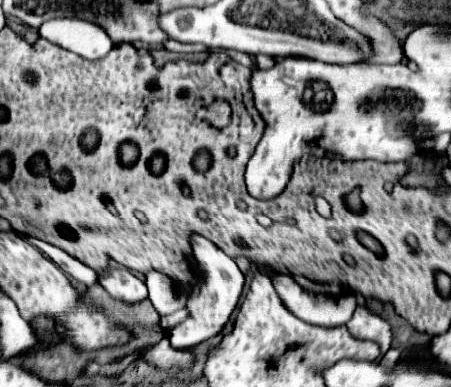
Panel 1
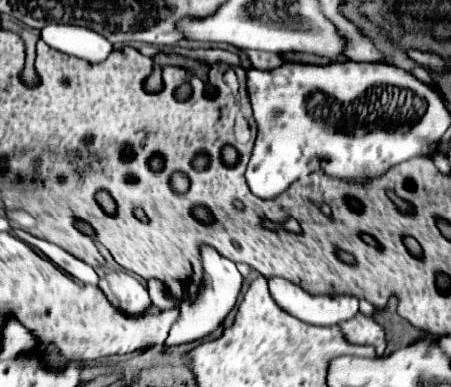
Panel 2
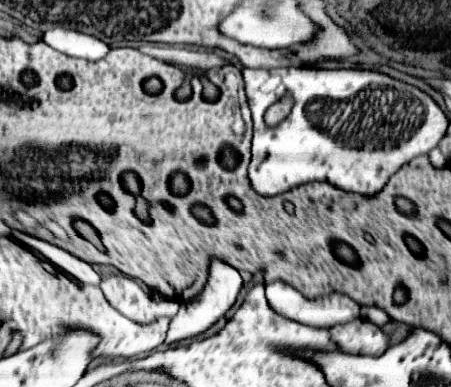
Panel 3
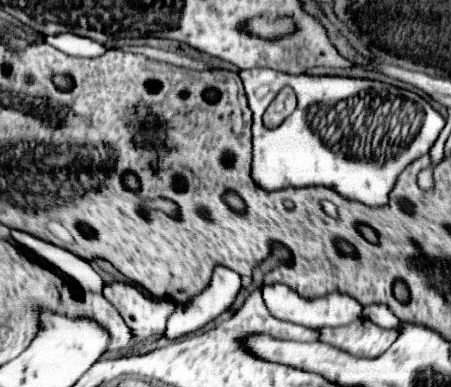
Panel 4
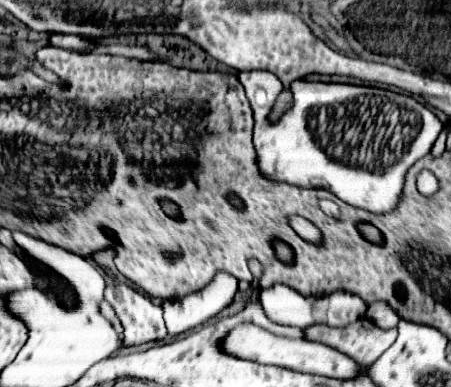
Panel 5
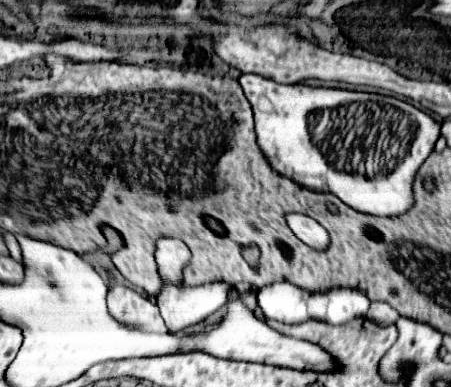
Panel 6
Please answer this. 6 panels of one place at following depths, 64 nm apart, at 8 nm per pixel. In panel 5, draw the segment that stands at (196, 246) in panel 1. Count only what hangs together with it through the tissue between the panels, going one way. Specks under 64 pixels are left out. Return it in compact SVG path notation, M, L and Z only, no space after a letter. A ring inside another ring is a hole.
M220 272L206 288L180 300L182 308L176 308L174 300L164 302L164 320L168 336L178 336L186 330L192 330L220 313L233 302L238 283L232 275Z

